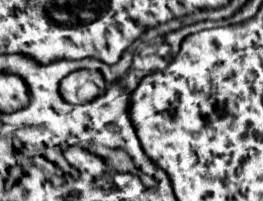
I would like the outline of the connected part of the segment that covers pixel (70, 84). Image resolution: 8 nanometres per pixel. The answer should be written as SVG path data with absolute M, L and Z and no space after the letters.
M76 70L76 72L68 74L68 76L60 82L60 96L62 96L68 104L78 104L76 90L78 90L82 84L86 84L86 82L94 82L94 84L100 88L100 92L104 92L104 88L106 88L104 78L100 76L100 72L96 72L96 70L92 70L92 72L88 72L88 70Z

